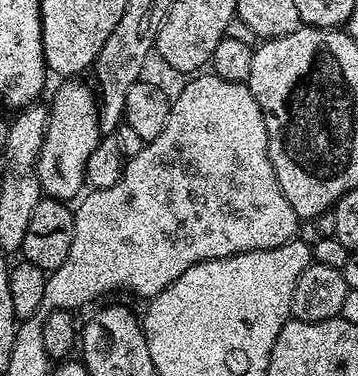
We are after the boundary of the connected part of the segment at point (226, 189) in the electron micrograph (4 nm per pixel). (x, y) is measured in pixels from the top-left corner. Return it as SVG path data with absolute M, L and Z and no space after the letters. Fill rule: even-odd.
M198 73L191 79L194 80L184 84L182 92L178 96L176 94L173 96L168 113L168 125L164 125L164 133L160 133L160 137L151 139L143 145L140 153L136 153L136 157L125 160L120 181L116 181L116 185L112 185L108 189L87 190L77 200L77 203L79 202L78 207L73 208L72 249L68 249L68 257L64 260L64 265L60 265L60 269L51 271L46 276L46 288L42 302L43 312L77 312L78 307L92 302L97 295L108 294L109 291L131 291L134 295L153 297L160 294L164 289L168 289L168 285L175 283L180 277L180 273L192 269L192 265L213 259L232 257L245 251L276 249L280 245L290 242L299 234L299 217L292 209L292 205L288 205L288 197L284 197L284 193L276 181L276 173L272 169L272 161L268 153L268 133L264 129L264 117L249 86L246 83L224 81L224 77L213 73Z

